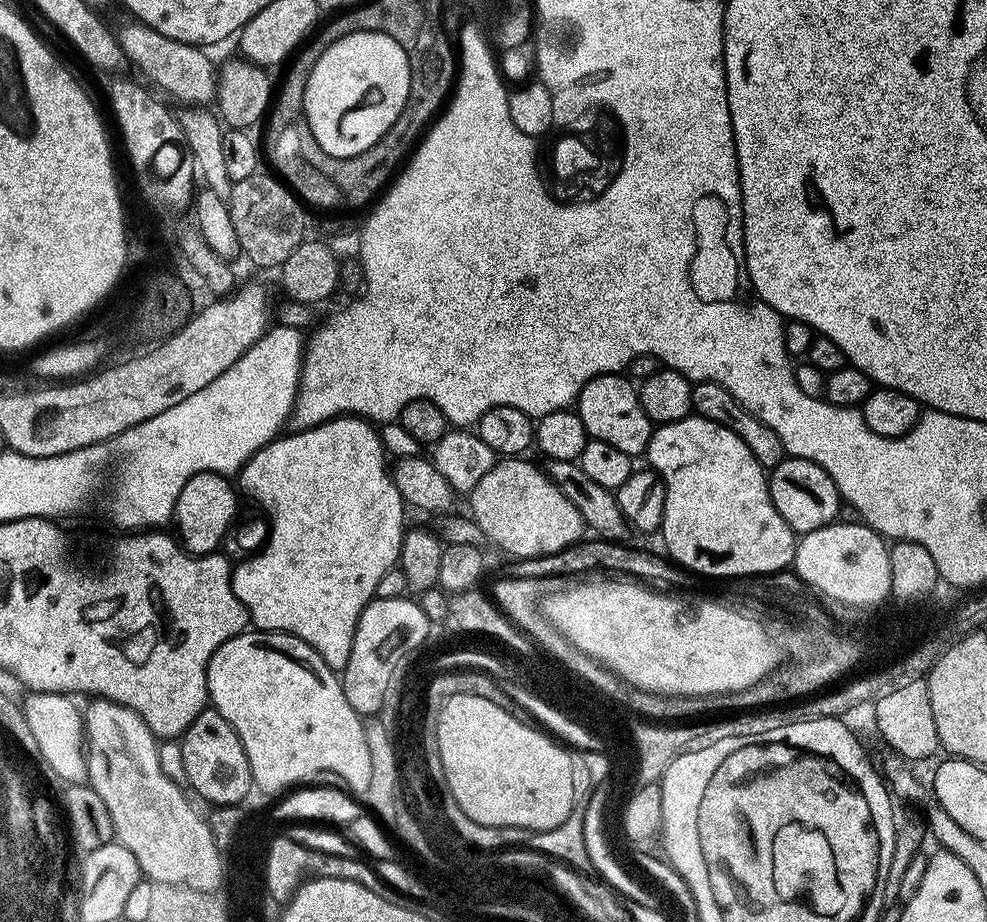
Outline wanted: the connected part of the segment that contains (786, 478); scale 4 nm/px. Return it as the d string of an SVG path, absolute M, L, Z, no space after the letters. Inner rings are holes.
M784 458L784 461L782 461L773 472L771 469L770 487L772 490L772 501L778 510L778 514L782 514L784 521L787 522L787 524L792 527L792 531L797 534L817 532L819 528L829 527L829 525L839 517L836 515L840 512L840 504L842 505L841 494L836 489L836 484L830 478L828 471L814 462L795 458Z

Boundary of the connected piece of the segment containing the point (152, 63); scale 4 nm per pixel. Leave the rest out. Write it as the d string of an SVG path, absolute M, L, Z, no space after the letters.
M131 23L118 33L118 39L128 56L129 65L133 69L136 67L153 89L161 88L170 99L193 109L203 109L217 103L218 68L212 65L211 58L207 56L209 53L203 47L172 41L144 23Z

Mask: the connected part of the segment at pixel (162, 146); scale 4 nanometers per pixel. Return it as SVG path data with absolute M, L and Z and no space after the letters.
M118 80L110 88L112 110L119 128L122 129L128 156L132 159L132 164L138 172L146 170L152 165L155 180L150 184L154 188L168 188L168 184L172 184L172 180L176 180L176 175L180 176L180 172L188 172L188 193L194 196L196 192L195 163L191 157L186 156L182 148L181 151L174 145L168 144L176 138L179 139L181 127L171 112L156 100L154 96L156 94L143 83L140 84L132 80Z

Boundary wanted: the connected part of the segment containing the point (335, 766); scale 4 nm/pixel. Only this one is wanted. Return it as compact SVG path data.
M249 630L243 636L234 637L233 640L220 647L218 654L214 654L214 658L208 664L208 692L216 692L216 696L228 696L228 700L224 700L224 712L228 712L228 716L232 716L232 712L236 712L236 720L244 720L244 724L260 724L260 728L264 728L264 736L256 736L256 740L260 740L260 756L256 756L256 767L253 768L253 778L257 785L265 784L270 791L280 792L283 788L291 789L293 786L311 785L313 782L319 781L316 780L319 776L337 776L341 780L339 783L341 785L349 784L349 786L344 786L351 789L357 797L367 797L374 767L371 765L370 749L364 733L364 720L356 713L354 706L350 706L344 693L341 677L333 672L331 666L313 648L306 642L302 642L302 638L289 636L286 632L262 632L259 630Z

